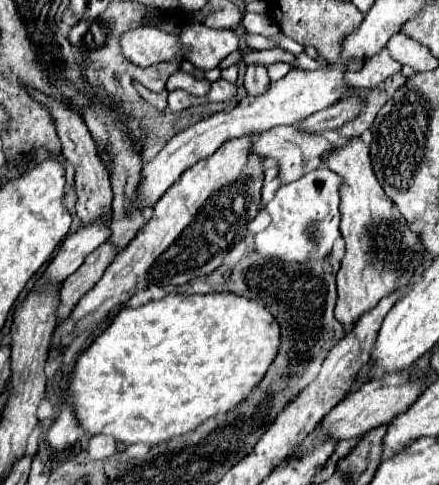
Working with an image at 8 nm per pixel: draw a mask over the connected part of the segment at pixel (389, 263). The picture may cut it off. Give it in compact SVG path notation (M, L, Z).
M349 138L343 144L339 144L335 150L329 150L323 156L323 162L343 178L341 184L341 234L347 244L345 258L341 262L341 268L337 272L337 306L335 306L335 318L343 326L353 326L363 312L375 308L381 298L387 294L393 294L395 290L405 288L411 282L411 276L415 274L417 266L423 264L423 242L419 242L419 234L415 234L411 228L407 228L407 220L403 214L399 214L397 206L385 196L379 180L373 174L371 158L369 158L369 146L361 138Z

